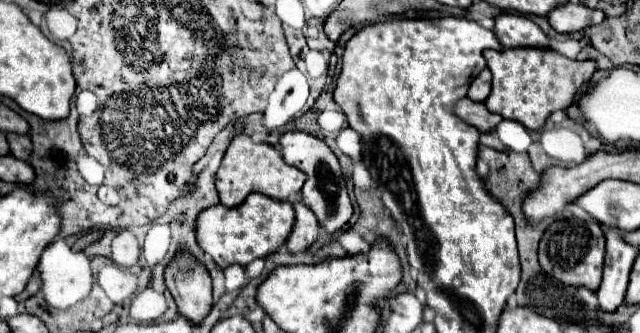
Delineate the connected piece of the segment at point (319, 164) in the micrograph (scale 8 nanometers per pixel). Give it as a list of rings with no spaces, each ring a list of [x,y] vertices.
[[[301,131],[285,133],[281,137],[279,149],[283,153],[283,159],[289,165],[307,173],[307,183],[305,183],[301,195],[297,197],[297,201],[301,201],[305,207],[309,207],[315,213],[319,227],[327,235],[337,233],[343,225],[349,223],[349,219],[353,215],[353,205],[349,201],[345,179],[341,175],[341,167],[339,167],[339,161],[335,157],[335,153],[321,139],[317,139],[313,135],[307,135],[307,133],[301,133]]]

